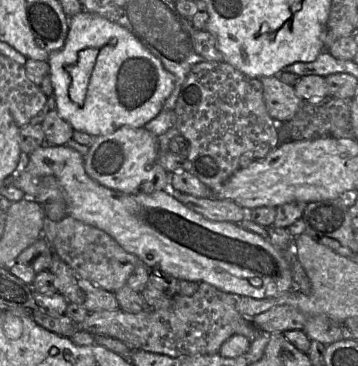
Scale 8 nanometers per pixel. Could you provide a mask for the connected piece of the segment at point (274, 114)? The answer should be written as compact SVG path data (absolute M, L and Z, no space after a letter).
M277 76L263 77L260 80L269 115L277 125L290 121L303 103L303 100L296 95L293 86L287 85Z

